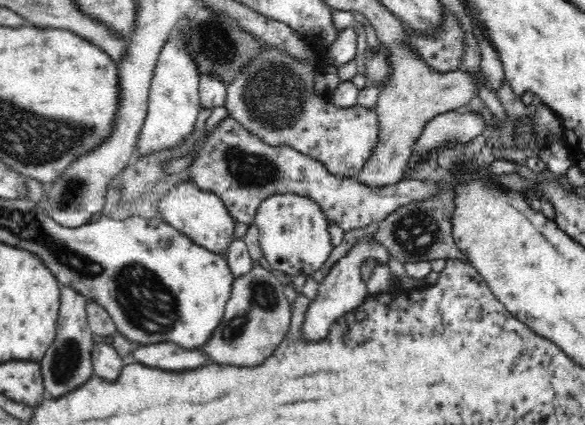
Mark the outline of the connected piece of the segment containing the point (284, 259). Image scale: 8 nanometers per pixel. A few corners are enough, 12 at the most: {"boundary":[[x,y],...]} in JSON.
{"boundary":[[271,195],[255,217],[270,267],[311,276],[333,244],[308,197]]}

